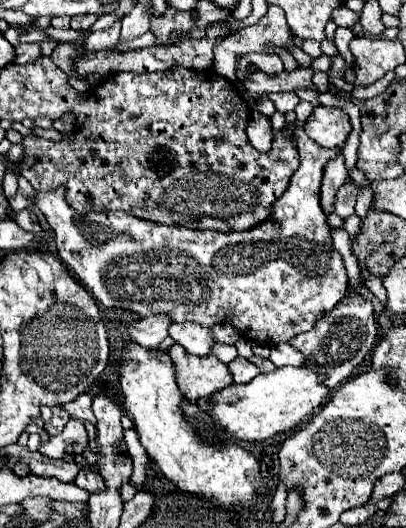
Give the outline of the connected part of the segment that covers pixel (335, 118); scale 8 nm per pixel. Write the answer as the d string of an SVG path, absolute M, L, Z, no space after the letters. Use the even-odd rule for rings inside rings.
M315 106L305 122L305 132L323 148L339 148L345 144L351 132L351 122L339 108Z

